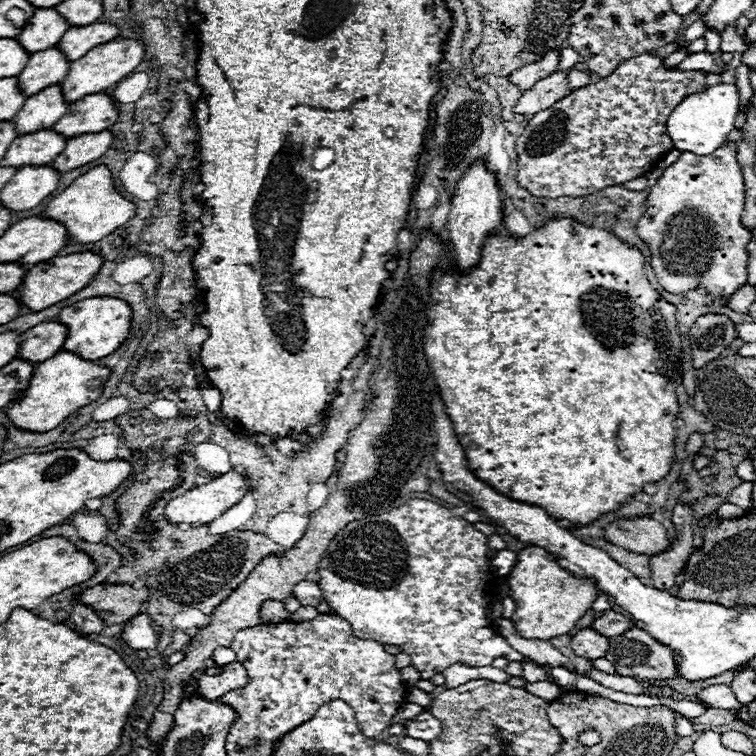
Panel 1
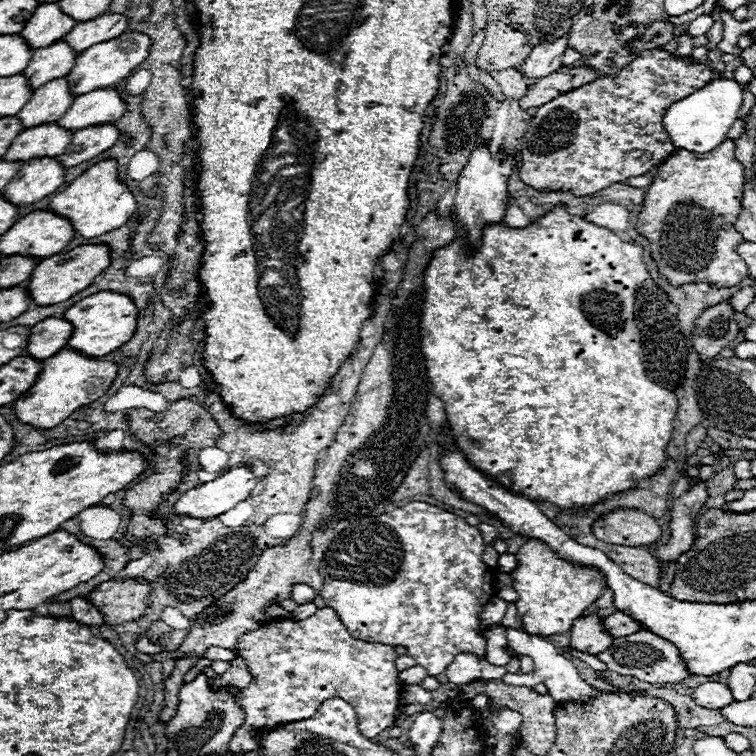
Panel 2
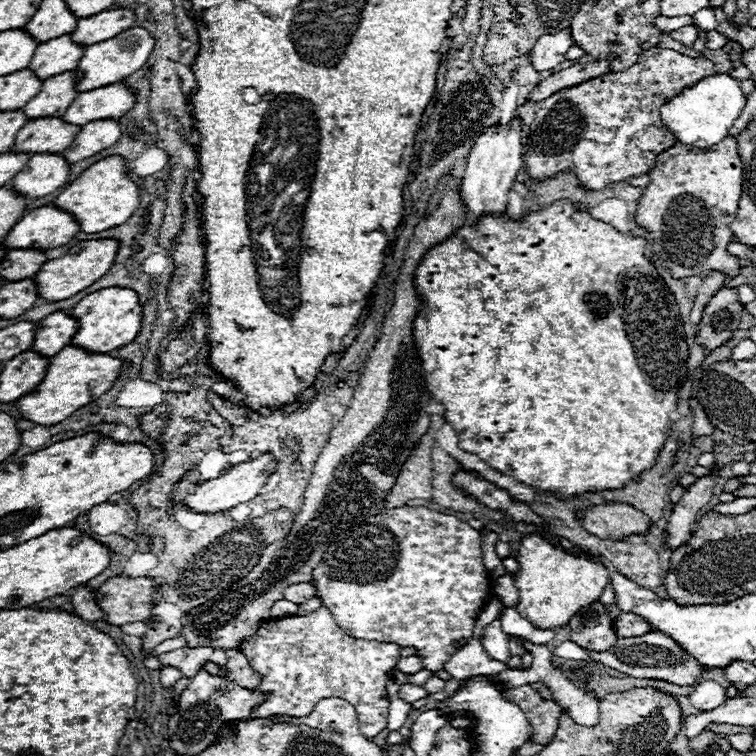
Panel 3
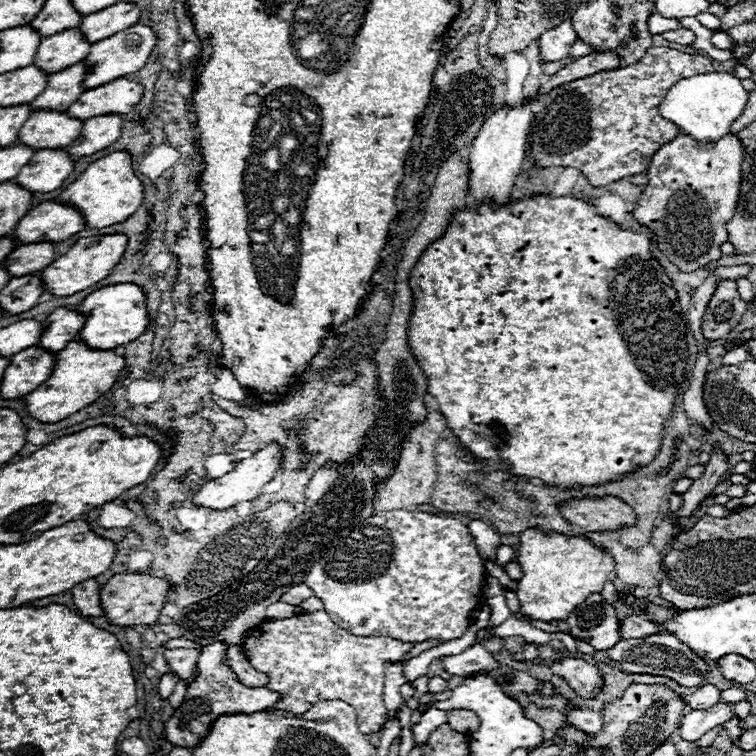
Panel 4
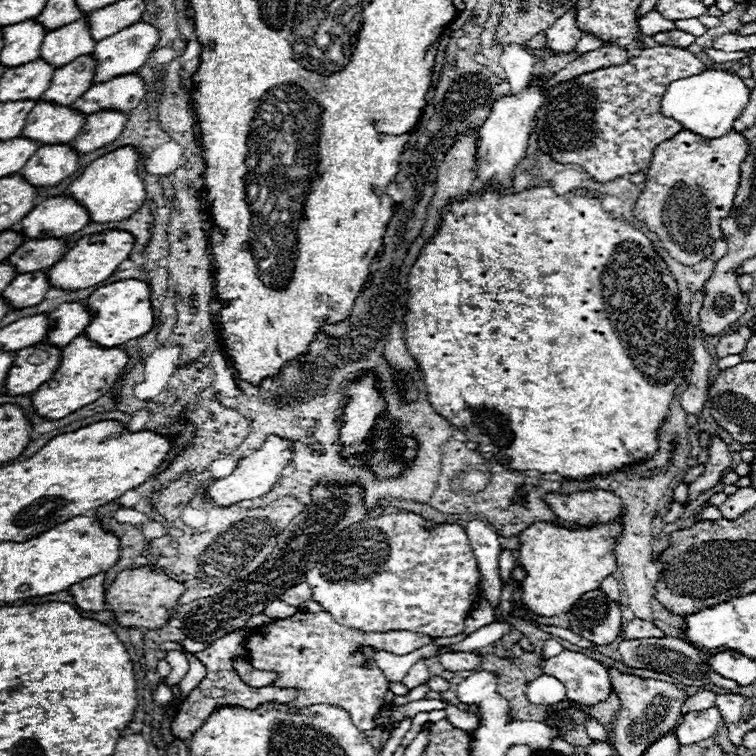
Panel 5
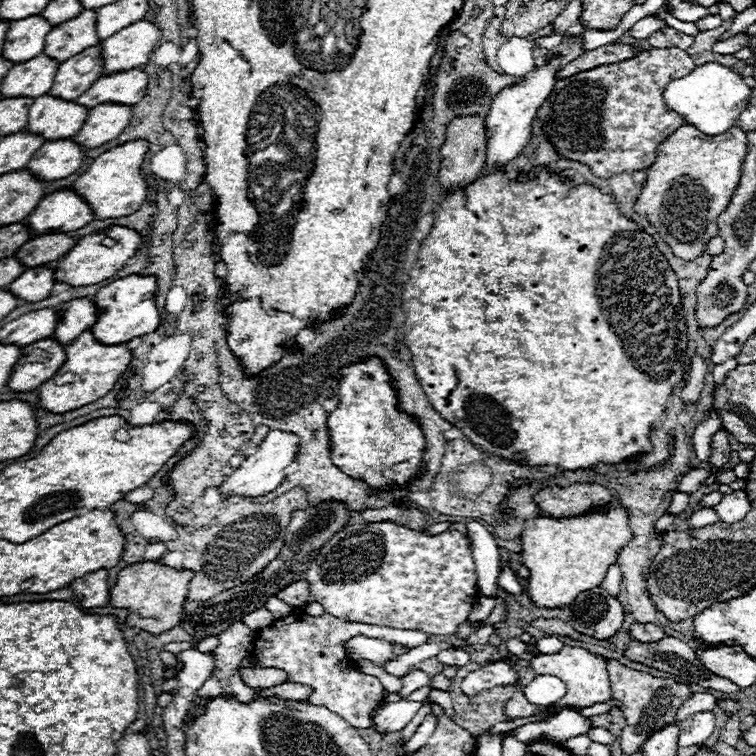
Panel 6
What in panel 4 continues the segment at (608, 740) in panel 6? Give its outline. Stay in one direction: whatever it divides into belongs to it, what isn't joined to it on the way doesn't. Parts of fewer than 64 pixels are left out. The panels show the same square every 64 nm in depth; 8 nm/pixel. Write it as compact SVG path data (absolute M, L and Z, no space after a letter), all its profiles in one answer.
M568 700L568 722L582 728L588 734L596 734L602 730L602 716L590 708L578 708Z

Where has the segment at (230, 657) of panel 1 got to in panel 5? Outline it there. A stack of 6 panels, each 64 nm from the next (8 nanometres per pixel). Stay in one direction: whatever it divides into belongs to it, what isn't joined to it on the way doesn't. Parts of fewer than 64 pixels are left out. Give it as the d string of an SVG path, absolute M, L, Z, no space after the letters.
M170 650L170 652L166 652L166 658L164 658L164 660L172 666L172 672L170 672L168 678L166 678L166 684L174 686L174 684L178 684L178 682L184 678L184 674L188 672L186 650Z

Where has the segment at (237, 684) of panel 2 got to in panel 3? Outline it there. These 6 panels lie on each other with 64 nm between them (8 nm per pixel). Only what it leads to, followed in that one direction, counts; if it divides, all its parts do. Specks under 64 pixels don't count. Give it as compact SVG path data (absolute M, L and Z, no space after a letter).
M240 649L226 650L226 654L228 656L226 678L242 688L256 688L256 684L260 682L260 676L254 674L254 670L250 668L246 656L240 652Z

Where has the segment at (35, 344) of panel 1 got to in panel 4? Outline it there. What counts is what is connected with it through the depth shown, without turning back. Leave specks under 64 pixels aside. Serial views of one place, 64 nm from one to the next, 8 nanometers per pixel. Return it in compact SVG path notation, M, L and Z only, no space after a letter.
M56 308L44 320L44 332L38 346L46 352L60 352L82 330L82 314L68 308Z

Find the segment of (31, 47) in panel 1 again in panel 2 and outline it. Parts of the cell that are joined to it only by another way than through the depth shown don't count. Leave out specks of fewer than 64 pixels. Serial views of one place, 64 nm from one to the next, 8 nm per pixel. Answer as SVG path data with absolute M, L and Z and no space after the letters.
M40 4L32 18L24 24L24 30L20 36L28 42L32 50L46 48L54 42L58 42L64 34L68 34L76 26L70 16L62 14L58 4Z

